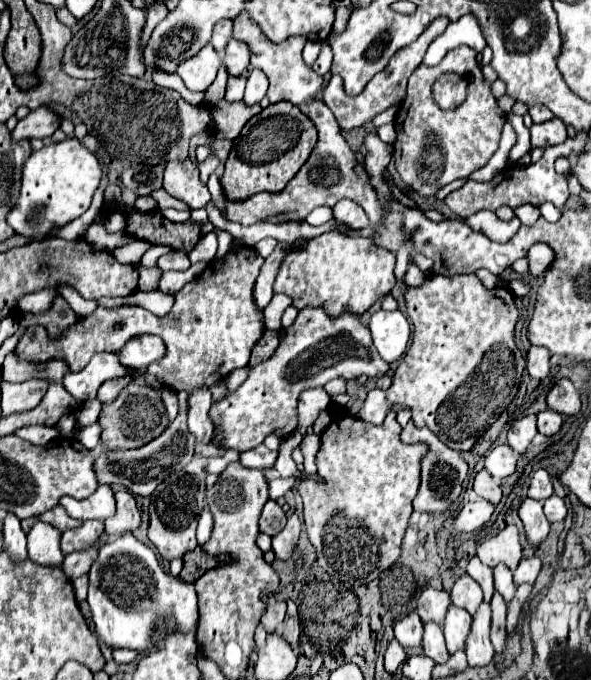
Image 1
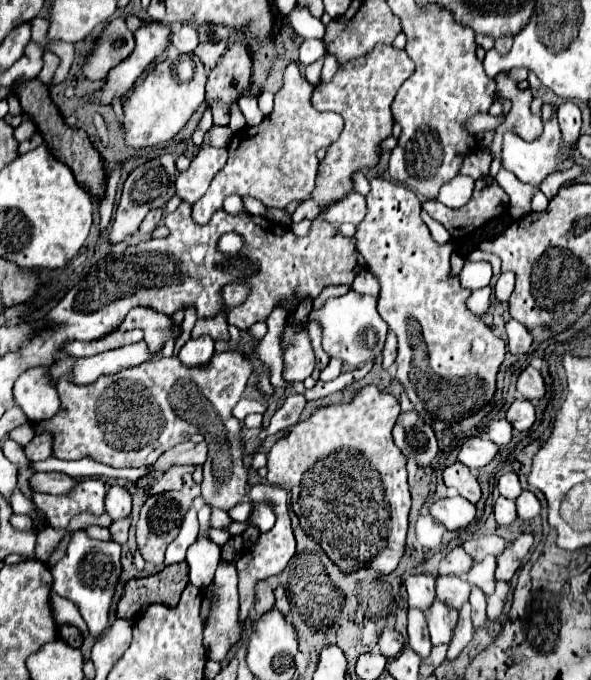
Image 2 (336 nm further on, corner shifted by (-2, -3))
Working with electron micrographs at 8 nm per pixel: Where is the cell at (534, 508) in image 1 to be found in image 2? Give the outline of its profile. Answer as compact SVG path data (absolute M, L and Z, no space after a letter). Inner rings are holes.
M499 496L499 498L495 500L495 504L493 504L493 514L495 514L497 524L509 526L509 524L515 520L515 502Z

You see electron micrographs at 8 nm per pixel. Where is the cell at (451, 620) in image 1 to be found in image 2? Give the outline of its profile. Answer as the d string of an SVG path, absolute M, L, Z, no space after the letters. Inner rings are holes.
M435 598L435 602L429 608L429 614L427 614L429 636L431 636L433 646L447 644L451 640L455 622L457 622L457 610L445 606L441 600Z

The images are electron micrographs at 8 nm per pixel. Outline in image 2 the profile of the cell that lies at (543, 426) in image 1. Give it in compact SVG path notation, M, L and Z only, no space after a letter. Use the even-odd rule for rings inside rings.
M515 400L507 410L507 420L515 430L529 430L535 422L535 408L529 400Z

